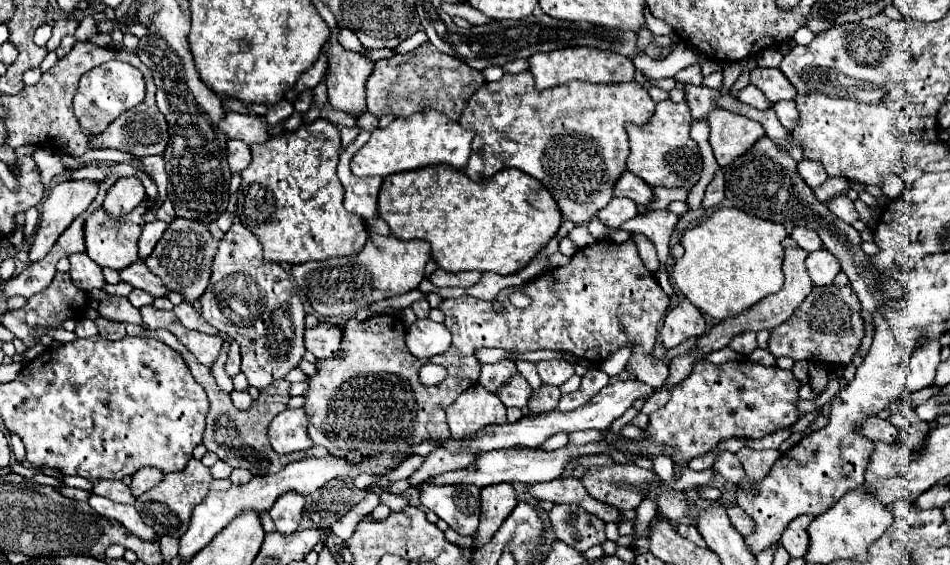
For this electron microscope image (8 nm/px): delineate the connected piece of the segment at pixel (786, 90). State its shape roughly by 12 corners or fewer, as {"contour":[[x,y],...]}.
{"contour":[[779,69],[751,71],[751,83],[771,101],[793,101],[795,87]]}

